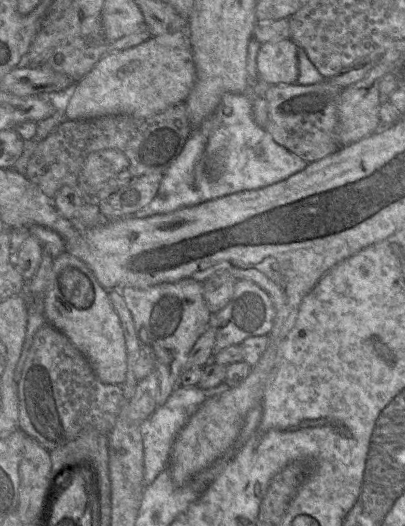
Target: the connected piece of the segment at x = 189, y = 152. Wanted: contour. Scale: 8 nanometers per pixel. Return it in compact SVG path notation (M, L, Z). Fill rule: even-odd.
M249 89L249 94L242 94L242 93L227 93L225 94L215 111L197 128L192 130L190 136L188 137L182 151L175 159L175 161L167 168L167 170L163 173L163 179L161 181L160 187L157 191L156 196L154 199L144 208L135 212L132 216L126 217L136 217L136 218L144 218L149 217L157 214L165 214L169 212L173 212L179 208L198 205L204 203L206 201L214 200L217 198L221 198L227 195L231 195L234 193L247 191L247 190L255 190L260 189L278 182L281 182L290 176L302 171L309 163L303 160L302 158L298 157L297 155L293 154L283 146L277 144L271 135L263 128L259 127L253 117L253 106L252 106L252 90Z

